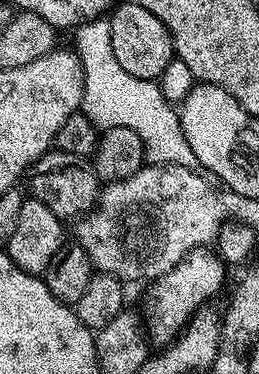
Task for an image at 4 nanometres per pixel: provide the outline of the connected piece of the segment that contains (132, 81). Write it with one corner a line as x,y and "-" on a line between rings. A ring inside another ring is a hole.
99,18
89,20
86,24
78,25
73,33
73,51
78,53
82,69
84,70
84,94
82,95
81,112
88,117
92,123
100,130
107,128
131,128
140,134
142,145
146,151
146,160
152,164
186,164
188,160
188,149
182,123
178,117
179,109
174,108
166,101
166,96
157,87
153,80
144,78
132,78
128,70
120,67
120,62
116,62
116,54
112,54
112,34
110,33
109,19

